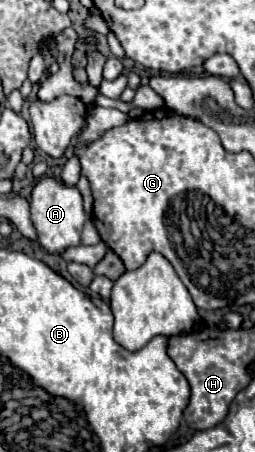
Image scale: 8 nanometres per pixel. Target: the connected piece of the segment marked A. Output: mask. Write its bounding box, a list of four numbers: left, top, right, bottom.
[30,176,88,254]

